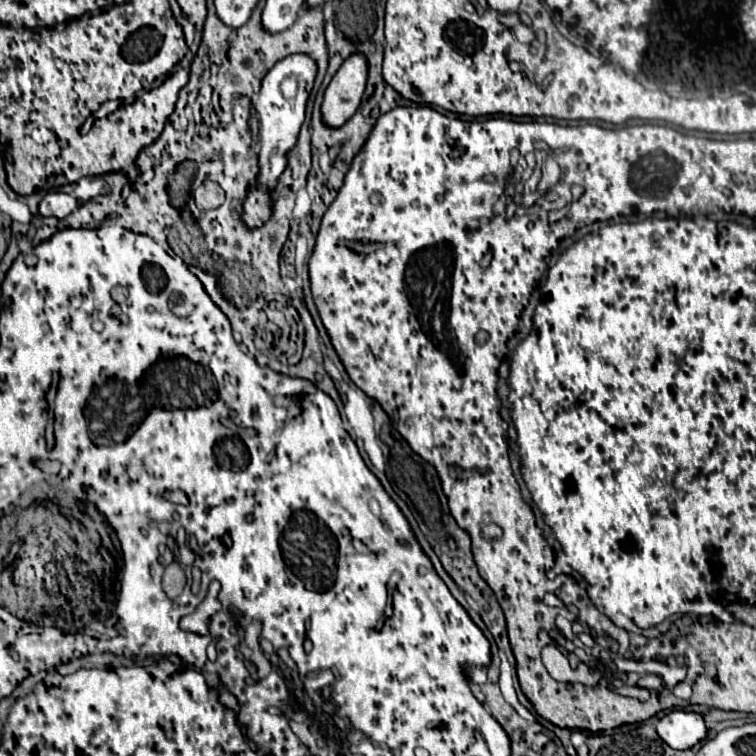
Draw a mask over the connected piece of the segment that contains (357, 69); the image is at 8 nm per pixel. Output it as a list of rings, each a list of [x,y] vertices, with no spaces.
[[[351,54],[337,74],[333,76],[331,84],[325,90],[323,98],[323,120],[329,126],[339,128],[345,120],[349,120],[355,110],[359,108],[361,96],[365,92],[367,82],[367,58],[363,54]]]

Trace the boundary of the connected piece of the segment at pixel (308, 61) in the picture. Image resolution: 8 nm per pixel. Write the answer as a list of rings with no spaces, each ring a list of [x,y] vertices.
[[[291,54],[279,60],[261,82],[261,92],[255,104],[255,110],[261,122],[261,150],[259,150],[261,172],[259,172],[259,186],[255,190],[249,190],[245,204],[243,204],[247,226],[261,226],[271,216],[267,190],[275,186],[275,178],[279,178],[279,174],[285,170],[285,164],[287,164],[285,154],[297,142],[299,128],[305,120],[305,104],[311,94],[315,76],[317,76],[317,62],[311,56]]]

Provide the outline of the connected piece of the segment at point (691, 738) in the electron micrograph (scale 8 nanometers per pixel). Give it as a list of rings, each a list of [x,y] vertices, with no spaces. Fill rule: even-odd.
[[[673,710],[659,720],[657,734],[671,748],[687,750],[707,738],[707,726],[703,716],[697,712]]]

